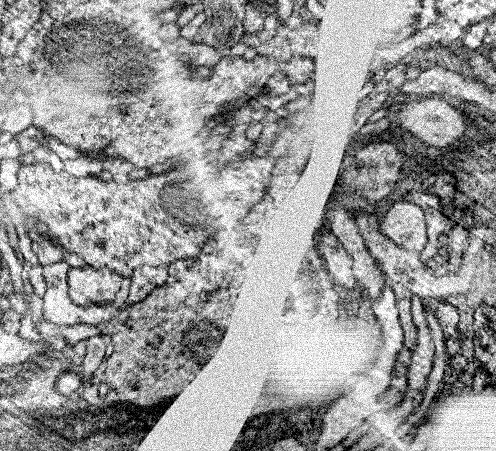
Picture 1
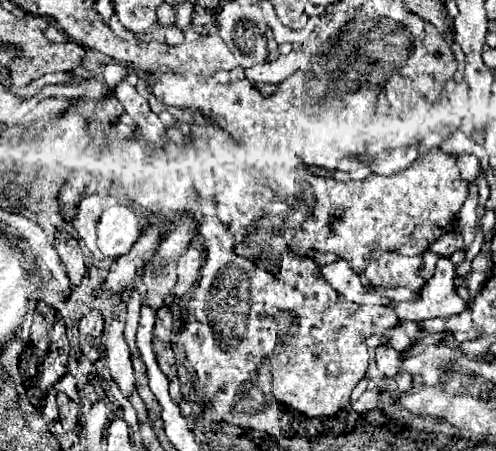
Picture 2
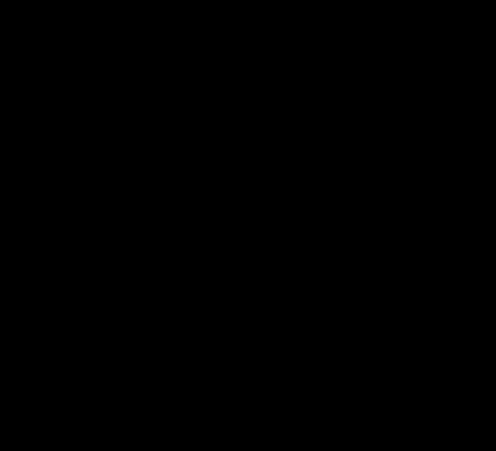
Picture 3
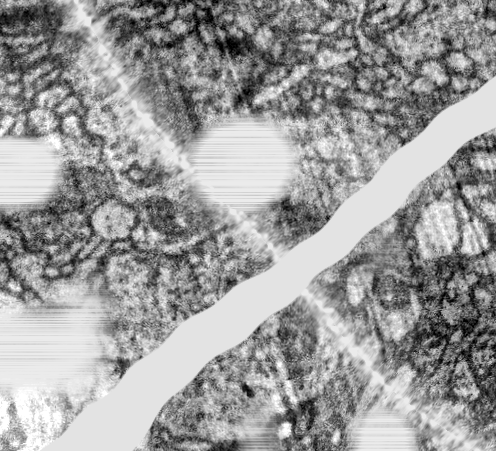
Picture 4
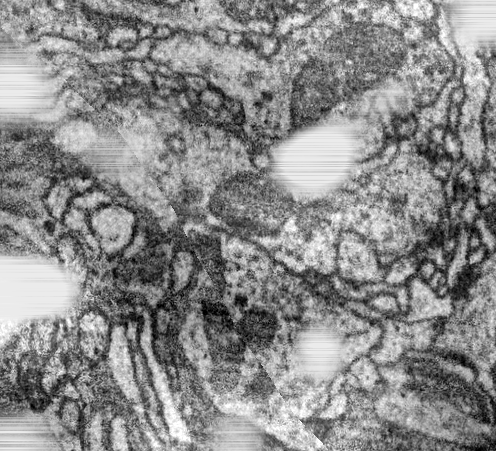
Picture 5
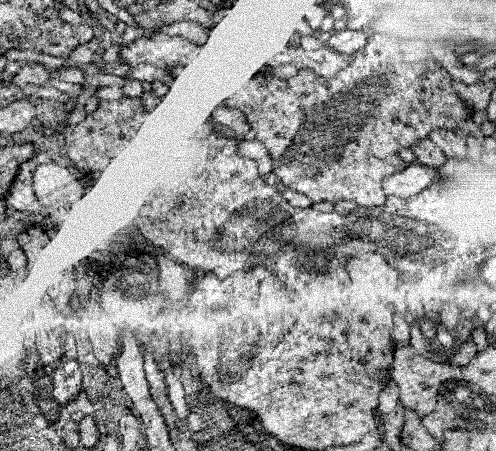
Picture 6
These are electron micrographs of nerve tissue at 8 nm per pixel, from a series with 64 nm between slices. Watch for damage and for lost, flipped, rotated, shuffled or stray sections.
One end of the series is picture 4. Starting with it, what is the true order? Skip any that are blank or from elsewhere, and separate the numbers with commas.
4, 6, 5, 2, 1

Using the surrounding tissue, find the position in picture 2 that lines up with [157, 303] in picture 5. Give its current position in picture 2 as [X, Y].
[156, 307]

